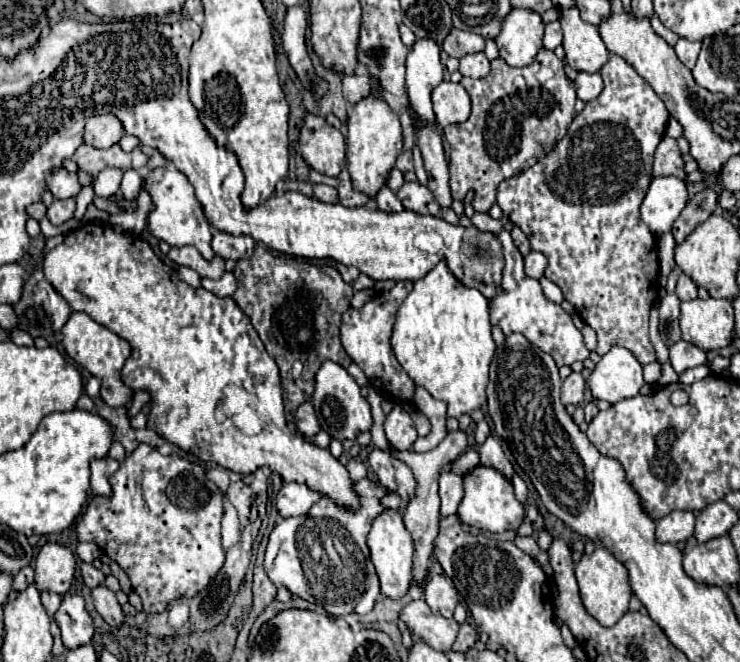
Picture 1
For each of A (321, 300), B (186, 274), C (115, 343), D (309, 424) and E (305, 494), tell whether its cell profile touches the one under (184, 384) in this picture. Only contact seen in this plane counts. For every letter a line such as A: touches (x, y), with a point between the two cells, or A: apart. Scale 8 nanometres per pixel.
A: touches (266, 352)
B: touches (191, 285)
C: touches (119, 337)
D: touches (302, 435)
E: touches (305, 485)

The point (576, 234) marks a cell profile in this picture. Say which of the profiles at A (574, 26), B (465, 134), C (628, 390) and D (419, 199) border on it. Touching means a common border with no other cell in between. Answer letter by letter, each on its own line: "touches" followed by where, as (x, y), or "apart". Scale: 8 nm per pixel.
A: touches (604, 63)
B: touches (536, 161)
C: touches (627, 349)
D: apart

